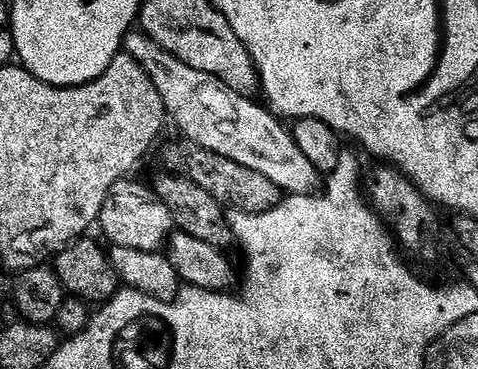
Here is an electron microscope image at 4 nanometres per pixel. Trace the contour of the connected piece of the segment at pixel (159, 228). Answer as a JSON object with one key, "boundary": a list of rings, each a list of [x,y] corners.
{"boundary":[[[122,179],[109,189],[109,197],[105,197],[105,205],[101,205],[98,230],[103,230],[107,234],[106,242],[116,247],[158,252],[176,230],[175,219],[148,184],[146,187],[133,180]]]}

